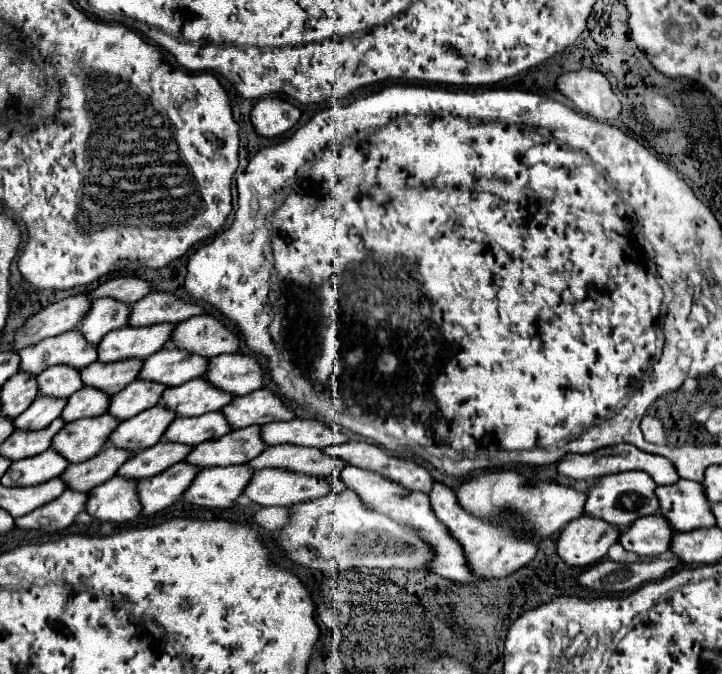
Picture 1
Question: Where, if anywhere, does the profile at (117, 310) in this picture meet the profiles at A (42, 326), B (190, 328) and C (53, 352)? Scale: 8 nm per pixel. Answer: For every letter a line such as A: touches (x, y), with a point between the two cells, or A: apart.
A: touches (83, 315)
B: apart
C: touches (84, 337)

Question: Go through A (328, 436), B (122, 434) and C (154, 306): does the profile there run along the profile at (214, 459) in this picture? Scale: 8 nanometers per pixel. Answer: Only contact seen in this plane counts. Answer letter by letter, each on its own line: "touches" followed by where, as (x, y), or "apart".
A: touches (260, 437)
B: apart
C: apart

